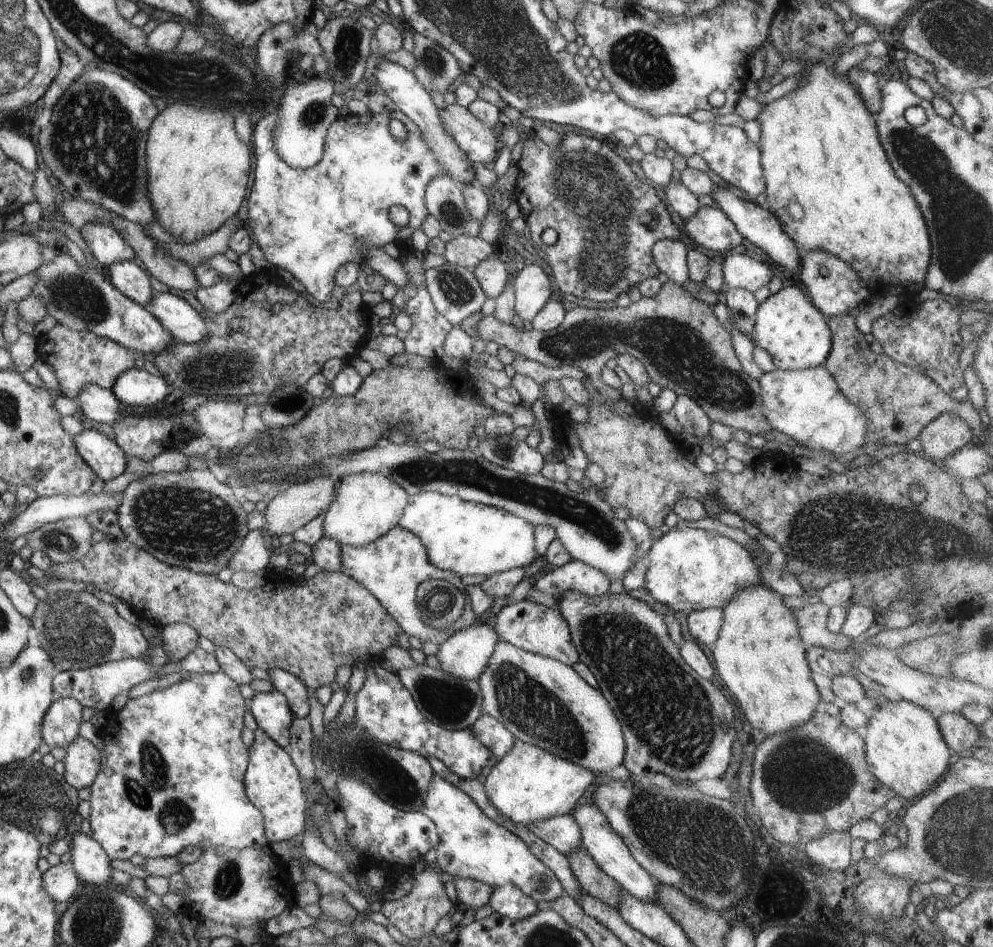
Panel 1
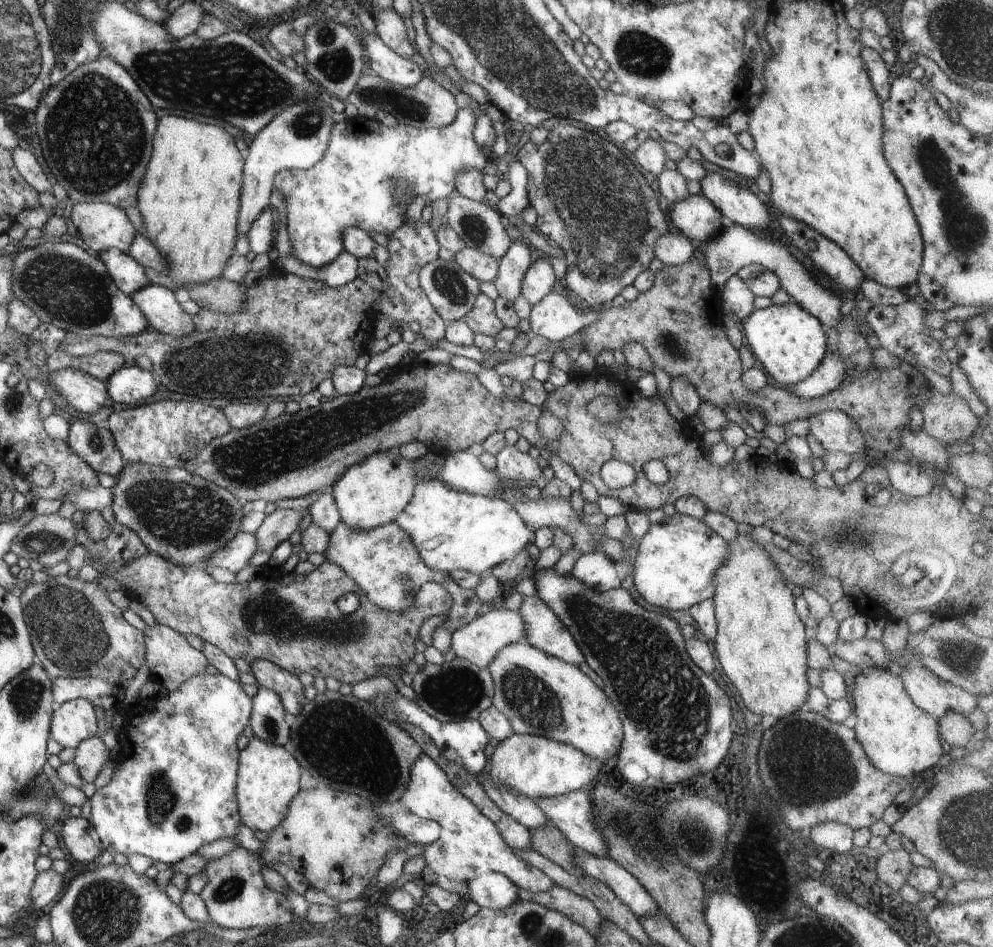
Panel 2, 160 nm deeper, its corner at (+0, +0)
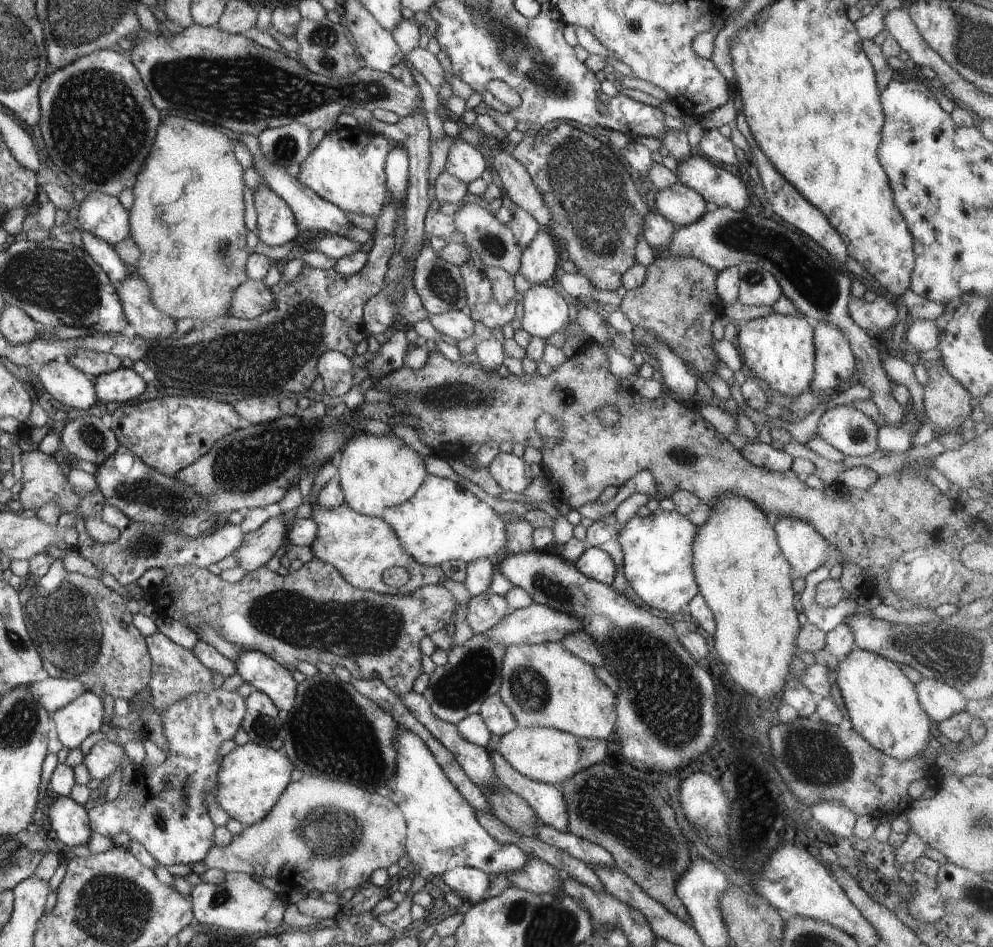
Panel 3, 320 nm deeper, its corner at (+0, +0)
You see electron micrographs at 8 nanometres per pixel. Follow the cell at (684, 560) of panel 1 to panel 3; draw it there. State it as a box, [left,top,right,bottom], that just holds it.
[617,508,699,613]

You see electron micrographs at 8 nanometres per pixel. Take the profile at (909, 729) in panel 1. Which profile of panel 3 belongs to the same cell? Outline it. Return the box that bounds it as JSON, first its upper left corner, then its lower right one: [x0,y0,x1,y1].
[832,649,932,761]

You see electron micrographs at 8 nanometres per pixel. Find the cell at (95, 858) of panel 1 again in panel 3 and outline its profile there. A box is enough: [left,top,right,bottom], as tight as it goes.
[47,795,93,849]

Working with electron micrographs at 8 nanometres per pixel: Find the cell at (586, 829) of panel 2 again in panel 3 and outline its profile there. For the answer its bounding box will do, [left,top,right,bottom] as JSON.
[488,750,569,831]

